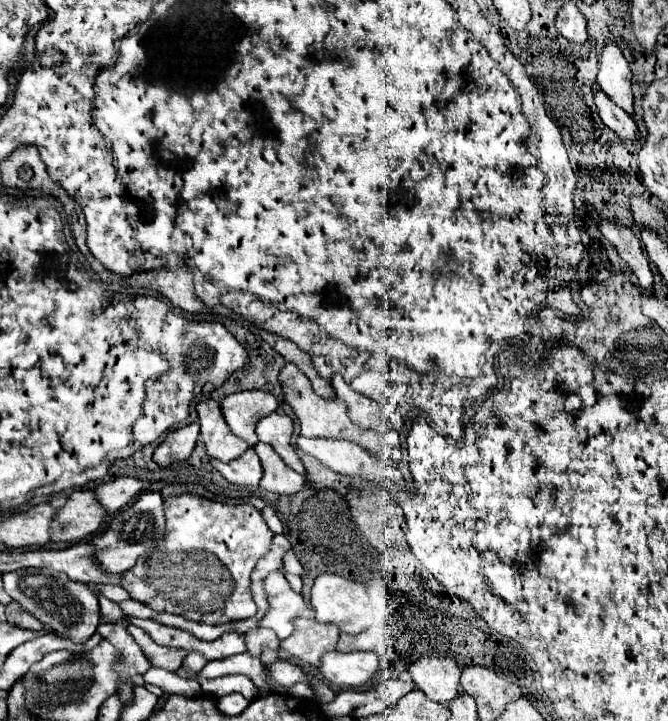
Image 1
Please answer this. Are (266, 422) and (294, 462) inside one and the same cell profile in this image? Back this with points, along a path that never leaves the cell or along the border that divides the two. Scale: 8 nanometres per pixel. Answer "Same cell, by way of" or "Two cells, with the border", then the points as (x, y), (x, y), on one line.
Same cell, by way of (276, 443)

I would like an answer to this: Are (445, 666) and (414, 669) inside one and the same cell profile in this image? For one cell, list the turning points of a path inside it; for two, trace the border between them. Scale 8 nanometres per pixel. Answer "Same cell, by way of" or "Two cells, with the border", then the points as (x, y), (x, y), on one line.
Same cell, by way of (430, 668)

